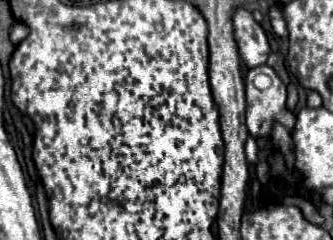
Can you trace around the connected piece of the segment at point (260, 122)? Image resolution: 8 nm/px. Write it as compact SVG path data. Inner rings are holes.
M265 64L251 68L245 76L245 84L247 84L247 130L253 138L269 136L275 122L281 122L289 130L293 128L295 114L289 112L285 106L287 90L273 68ZM257 74L267 74L271 78L271 86L259 90L253 84Z

